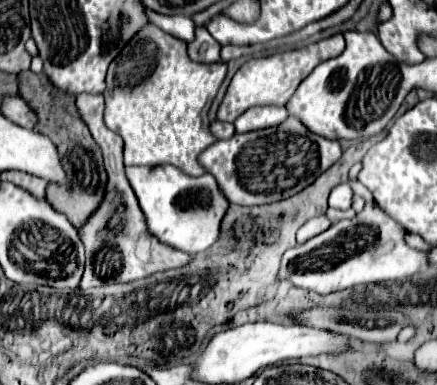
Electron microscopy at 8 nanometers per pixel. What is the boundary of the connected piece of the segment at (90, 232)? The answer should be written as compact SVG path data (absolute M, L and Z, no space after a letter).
M80 93L76 103L94 141L100 145L104 153L104 167L108 171L106 199L102 201L102 207L92 215L90 223L80 231L82 243L86 247L86 271L80 289L84 291L84 289L112 285L112 283L132 283L138 279L146 279L158 271L168 271L168 269L178 269L188 265L194 259L192 255L166 247L146 231L146 221L142 219L142 211L138 207L136 195L124 171L124 161L122 161L124 141L118 133L110 131L104 123L104 97L100 93Z

